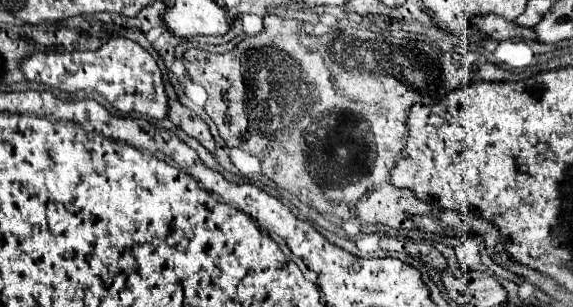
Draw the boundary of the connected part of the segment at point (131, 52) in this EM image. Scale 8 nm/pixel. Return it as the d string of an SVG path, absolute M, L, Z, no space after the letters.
M125 37L109 39L103 47L95 51L75 51L63 55L35 53L23 61L23 73L29 81L41 81L59 87L67 93L97 91L121 113L135 111L139 115L149 115L153 119L165 119L169 111L163 73L157 61L141 45Z

